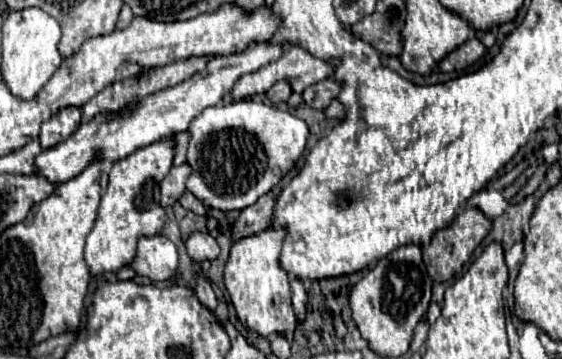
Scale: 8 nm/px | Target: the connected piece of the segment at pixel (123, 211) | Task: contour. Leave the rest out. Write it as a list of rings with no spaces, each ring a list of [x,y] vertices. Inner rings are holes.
[[[164,138],[156,140],[156,144],[138,148],[136,152],[112,164],[110,182],[106,192],[102,194],[98,218],[86,240],[84,250],[84,258],[94,278],[102,276],[104,272],[118,272],[134,258],[140,236],[154,236],[162,230],[166,214],[164,208],[160,206],[160,182],[170,172],[174,154],[176,154],[174,138]]]

